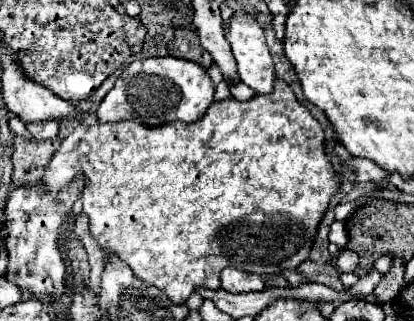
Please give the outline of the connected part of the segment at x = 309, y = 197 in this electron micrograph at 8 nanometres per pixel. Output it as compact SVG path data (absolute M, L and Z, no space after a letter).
M281 78L275 80L275 88L267 96L253 96L253 100L239 102L233 98L225 98L221 102L213 102L205 116L193 124L185 122L169 122L165 126L143 126L135 120L119 120L119 122L105 122L105 124L93 124L93 126L75 126L75 130L61 142L59 150L53 154L45 176L41 182L45 184L45 190L57 192L65 188L77 172L83 172L89 184L83 190L83 212L89 216L89 226L93 238L99 242L103 250L111 250L119 254L121 260L129 264L129 268L135 272L139 280L143 280L149 286L157 286L163 290L173 304L183 304L191 292L195 292L199 286L217 290L219 288L219 276L223 268L237 268L237 270L249 270L253 274L279 274L283 270L293 270L299 264L303 264L309 258L309 252L313 248L313 240L319 228L319 222L323 220L329 200L337 194L341 186L339 174L333 170L333 164L329 156L325 154L325 134L321 124L311 116L311 112L301 106L289 88L289 84Z

